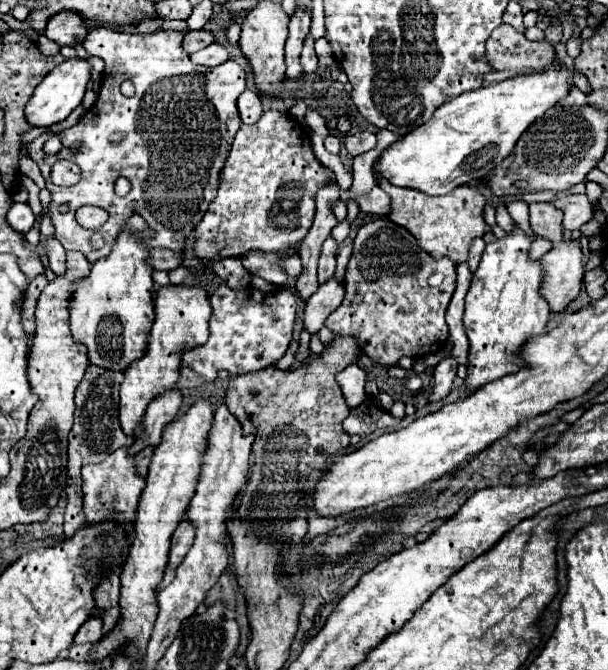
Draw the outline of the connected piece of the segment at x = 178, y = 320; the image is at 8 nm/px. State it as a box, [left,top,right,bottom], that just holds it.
[119,285,213,435]

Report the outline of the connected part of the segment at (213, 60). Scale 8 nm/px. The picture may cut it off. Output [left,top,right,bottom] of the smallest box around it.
[191,43,229,67]

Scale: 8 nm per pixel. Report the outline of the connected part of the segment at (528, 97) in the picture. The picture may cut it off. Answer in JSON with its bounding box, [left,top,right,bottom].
[375,65,579,195]

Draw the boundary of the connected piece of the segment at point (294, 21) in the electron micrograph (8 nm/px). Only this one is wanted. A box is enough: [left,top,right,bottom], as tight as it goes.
[285,9,311,79]

